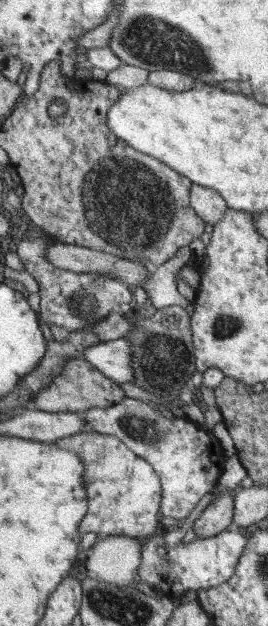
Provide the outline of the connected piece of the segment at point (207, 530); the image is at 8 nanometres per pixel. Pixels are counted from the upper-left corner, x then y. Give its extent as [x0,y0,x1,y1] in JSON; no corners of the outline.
[193,492,235,537]

